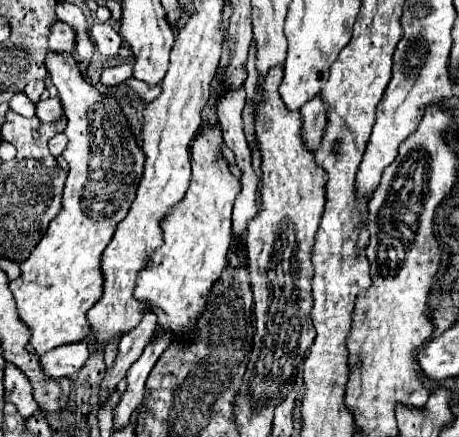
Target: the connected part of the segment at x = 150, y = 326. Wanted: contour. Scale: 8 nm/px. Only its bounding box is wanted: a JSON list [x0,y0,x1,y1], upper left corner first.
[100,311,158,403]

